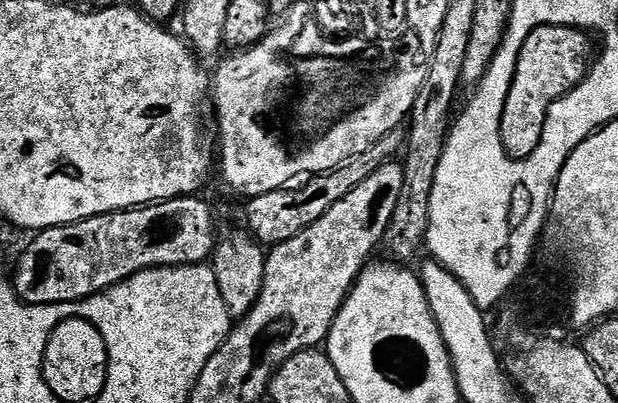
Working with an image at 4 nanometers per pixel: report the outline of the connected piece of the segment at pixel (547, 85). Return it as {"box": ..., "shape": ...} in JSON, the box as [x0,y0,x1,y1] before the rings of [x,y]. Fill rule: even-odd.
{"box":[498,26,600,162],"shape":[[[594,26],[585,28],[545,28],[531,34],[517,50],[505,92],[498,105],[499,149],[504,157],[520,162],[529,160],[542,146],[547,127],[547,104],[569,89],[572,79],[567,76],[567,65],[579,54],[579,45],[586,39],[600,37]]]}

